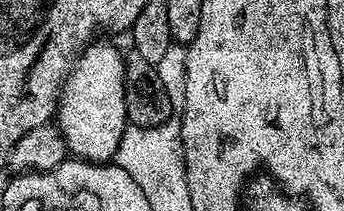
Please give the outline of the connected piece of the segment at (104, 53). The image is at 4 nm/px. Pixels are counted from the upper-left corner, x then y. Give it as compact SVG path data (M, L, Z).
M99 38L84 47L69 78L63 81L57 105L57 127L72 157L92 164L105 164L116 159L118 144L128 127L123 85L124 63L124 53L119 53L113 45Z

